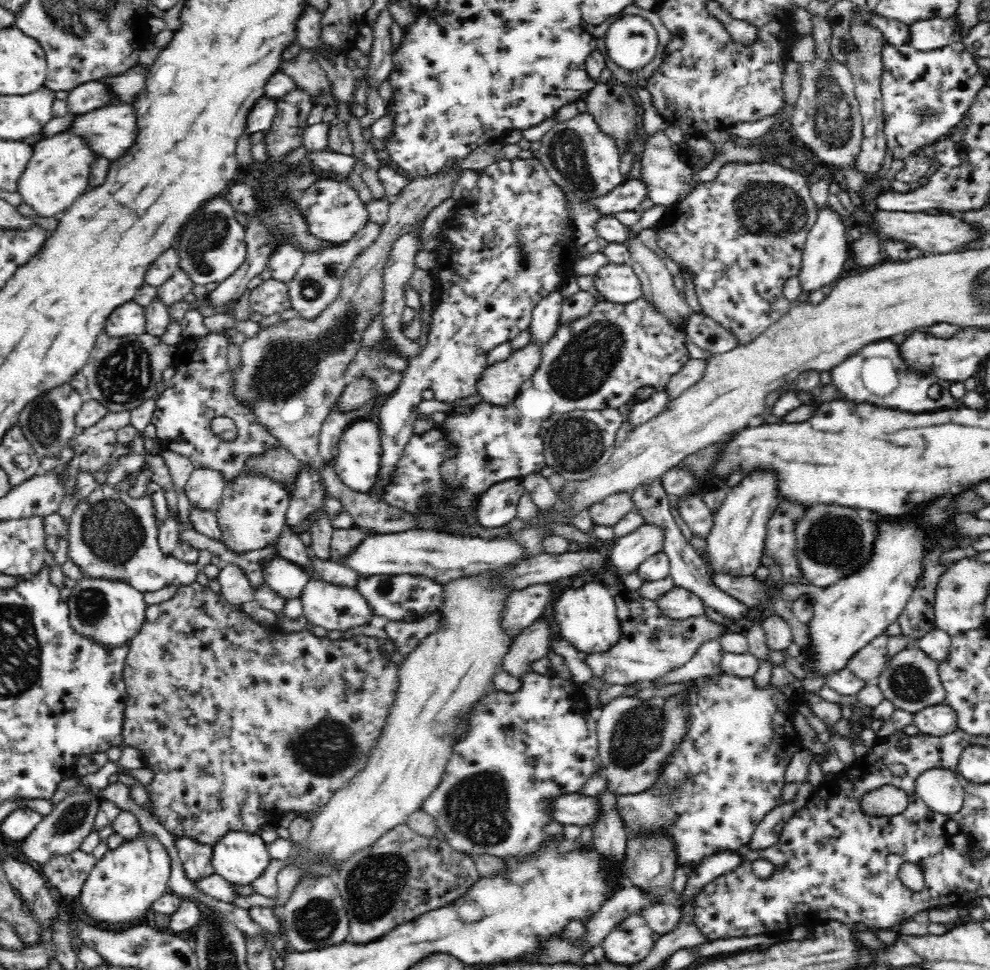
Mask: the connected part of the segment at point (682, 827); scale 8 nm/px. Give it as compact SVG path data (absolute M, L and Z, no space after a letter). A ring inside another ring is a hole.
M718 672L718 674L705 675L700 678L690 678L692 680L692 686L686 694L675 694L671 696L673 700L676 700L676 705L680 705L681 712L684 712L684 732L685 736L681 739L680 743L676 746L672 746L672 750L665 755L664 762L661 763L660 771L658 771L659 779L656 780L654 786L648 786L646 790L642 790L636 794L620 795L616 796L616 813L620 815L620 822L624 824L626 834L629 837L646 837L646 836L662 836L667 838L668 841L672 841L673 844L673 858L676 866L684 866L687 871L686 874L692 874L700 864L703 864L704 860L708 857L715 856L715 854L722 852L734 852L741 854L748 844L750 844L752 835L756 830L756 826L762 822L762 819L771 810L774 810L777 806L784 803L782 799L782 788L786 784L787 780L784 779L784 772L788 768L788 764L792 762L792 756L796 752L803 750L802 739L797 731L795 716L799 712L800 705L808 705L805 695L790 696L786 698L778 686L768 684L766 688L758 688L754 684L752 678L739 678L738 676L730 676L730 674L724 674Z

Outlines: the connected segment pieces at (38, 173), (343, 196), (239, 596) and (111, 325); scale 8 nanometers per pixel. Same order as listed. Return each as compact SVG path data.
M68 131L40 140L35 139L33 154L18 179L16 191L22 196L23 203L28 204L38 214L38 220L57 218L70 208L76 198L92 188L88 178L91 162L95 157L80 137L72 136Z
M328 178L316 181L299 198L297 207L300 217L304 217L308 233L320 241L338 246L351 241L370 222L367 205L358 197L358 193L346 179L338 181Z
M233 564L224 567L217 576L221 586L220 594L228 602L242 611L242 605L255 600L255 589L246 574Z
M136 301L116 307L106 318L103 332L114 338L146 333L145 308L138 305Z

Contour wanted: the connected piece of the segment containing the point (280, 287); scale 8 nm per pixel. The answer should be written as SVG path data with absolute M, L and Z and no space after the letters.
M281 280L262 281L262 283L250 290L248 294L249 306L254 312L263 316L270 316L276 312L292 308L292 301L289 297L289 283Z

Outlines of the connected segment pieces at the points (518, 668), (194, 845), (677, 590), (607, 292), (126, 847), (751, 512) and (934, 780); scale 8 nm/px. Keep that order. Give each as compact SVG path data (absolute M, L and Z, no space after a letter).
M543 616L536 619L511 643L500 668L518 679L532 673L532 664L549 653L551 637L548 621Z
M182 833L174 835L174 844L189 880L198 880L214 873L212 864L213 846L204 844L194 837Z
M674 586L656 602L658 602L660 610L673 619L706 617L704 614L708 607L702 597L698 597L694 592L682 586Z
M610 263L597 270L593 279L595 290L599 290L610 302L628 304L643 296L642 281L635 268L627 264Z
M146 832L139 839L124 840L119 847L109 849L104 858L96 862L83 884L79 896L74 901L75 908L82 906L88 920L92 920L96 924L102 922L102 924L110 924L110 926L119 928L128 922L145 923L146 912L155 904L157 898L168 891L169 887L166 885L168 878L170 878L170 857L157 837Z
M758 467L750 471L738 486L728 490L724 504L713 513L713 528L705 539L704 561L715 572L726 572L734 576L750 576L760 564L760 554L764 550L767 523L780 505L780 475L776 468Z
M930 768L918 778L917 795L934 812L953 815L960 812L965 792L958 777L948 768Z

